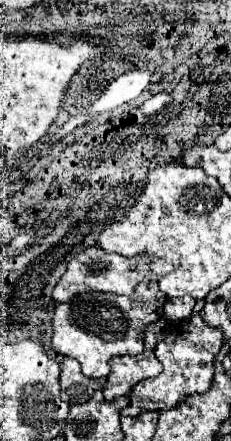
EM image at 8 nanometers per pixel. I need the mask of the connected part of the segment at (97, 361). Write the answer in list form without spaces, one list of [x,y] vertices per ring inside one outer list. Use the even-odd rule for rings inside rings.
[[[156,281],[140,283],[130,297],[122,297],[116,293],[86,293],[86,295],[76,295],[68,303],[56,303],[54,315],[52,315],[52,349],[58,355],[68,355],[80,361],[82,373],[100,379],[108,375],[108,361],[116,355],[136,355],[142,353],[142,343],[144,343],[144,329],[162,317],[166,303],[166,295],[158,289]]]

